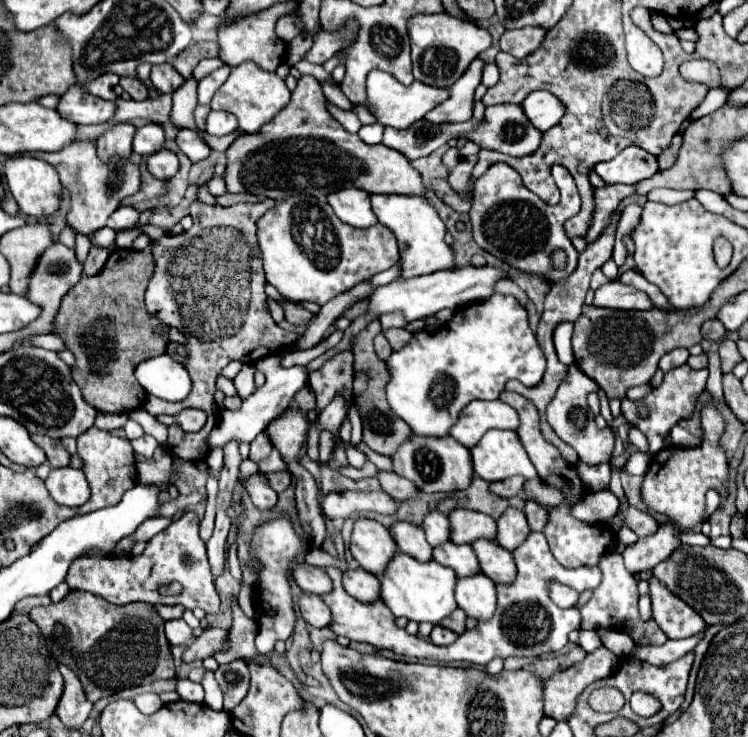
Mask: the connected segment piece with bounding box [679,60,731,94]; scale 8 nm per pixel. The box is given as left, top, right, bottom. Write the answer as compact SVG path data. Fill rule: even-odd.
M689 60L689 62L681 64L679 72L681 72L681 76L687 82L699 82L699 84L705 84L707 88L721 88L727 94L731 92L731 88L721 84L719 68L713 66L713 62L707 62L707 60Z

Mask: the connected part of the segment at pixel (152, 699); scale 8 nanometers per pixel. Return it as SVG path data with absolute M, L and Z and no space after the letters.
M147 692L147 694L139 694L139 696L135 696L135 706L143 712L143 714L153 714L153 712L157 712L161 706L163 706L163 702L157 698L157 694L153 694L153 692Z

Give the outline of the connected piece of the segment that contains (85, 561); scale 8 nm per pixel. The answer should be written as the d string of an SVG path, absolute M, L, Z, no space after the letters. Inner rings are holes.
M187 510L179 520L175 520L169 528L165 528L163 532L159 532L157 536L153 536L143 554L133 556L133 554L109 554L109 556L101 556L101 558L81 558L77 562L73 562L73 566L67 572L65 582L69 584L71 590L83 590L83 592L91 592L95 596L101 596L103 600L111 602L111 604L129 604L129 602L147 602L147 604L181 604L189 610L193 608L203 608L207 614L219 612L219 594L213 586L213 576L209 570L209 560L207 560L207 550L205 550L205 542L199 538L199 518L195 512ZM171 582L179 582L183 586L183 592L179 596L161 596L159 594L159 586L169 586Z

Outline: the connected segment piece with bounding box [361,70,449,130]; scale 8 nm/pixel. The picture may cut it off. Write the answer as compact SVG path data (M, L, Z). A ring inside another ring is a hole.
M373 70L369 74L369 88L367 88L367 102L361 106L375 116L375 120L383 126L391 128L409 128L413 122L421 120L429 110L433 110L437 104L441 104L445 98L449 98L449 92L445 88L433 88L425 86L423 82L413 82L411 86L403 86L397 82L391 74Z

